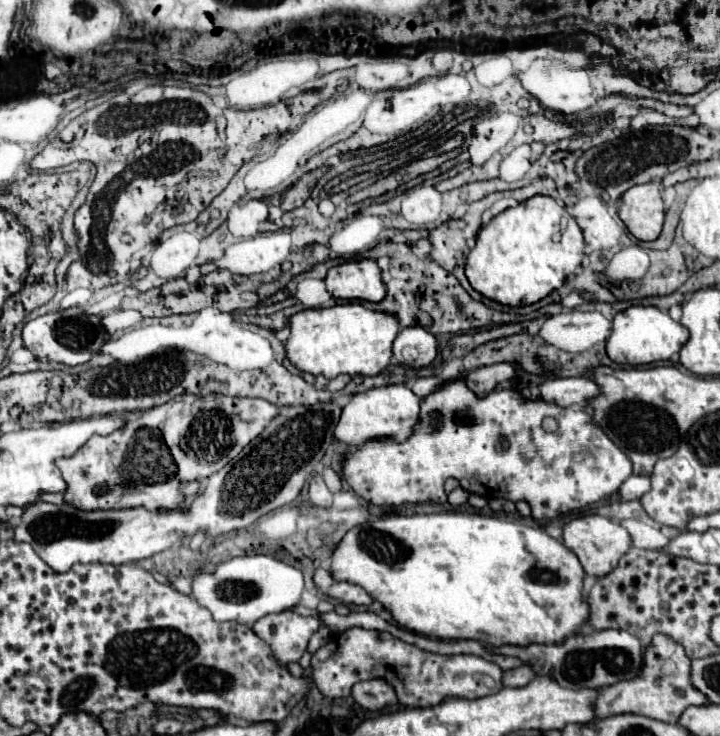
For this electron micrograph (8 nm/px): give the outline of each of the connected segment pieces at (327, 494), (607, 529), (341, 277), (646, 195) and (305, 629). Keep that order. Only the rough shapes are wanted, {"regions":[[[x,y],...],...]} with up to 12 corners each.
{"regions":[[[320,474],[310,480],[310,502],[332,506],[332,492]],[[600,514],[564,526],[586,574],[614,570],[632,536]],[[374,260],[328,270],[338,300],[380,302],[386,286]],[[660,182],[622,194],[620,220],[638,240],[656,240],[664,224]],[[268,614],[252,632],[280,666],[300,660],[318,618]]]}

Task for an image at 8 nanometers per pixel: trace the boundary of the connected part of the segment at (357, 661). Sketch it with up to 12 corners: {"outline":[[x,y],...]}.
{"outline":[[350,628],[312,656],[328,698],[382,678],[408,708],[502,688],[502,670]]}

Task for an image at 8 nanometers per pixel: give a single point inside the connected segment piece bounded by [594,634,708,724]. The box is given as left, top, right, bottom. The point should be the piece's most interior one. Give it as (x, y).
(663, 692)

